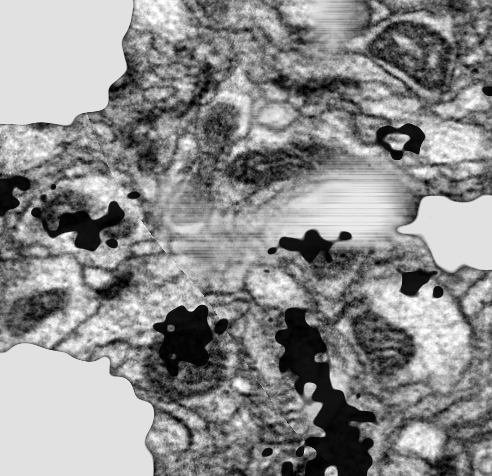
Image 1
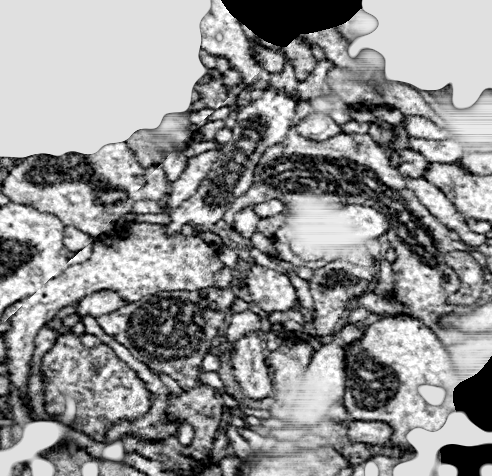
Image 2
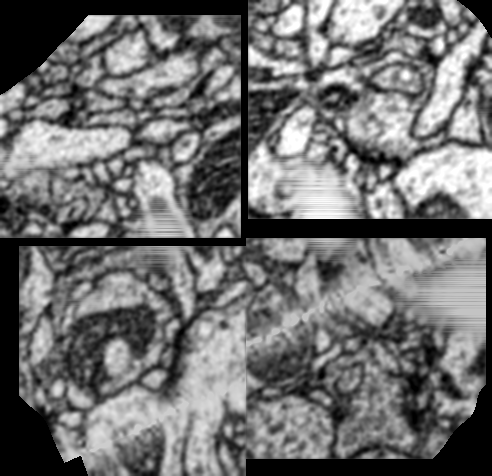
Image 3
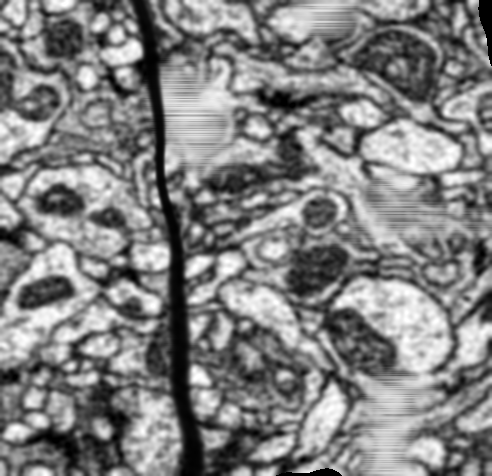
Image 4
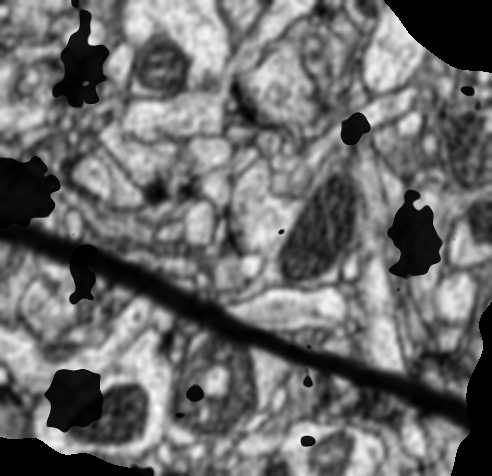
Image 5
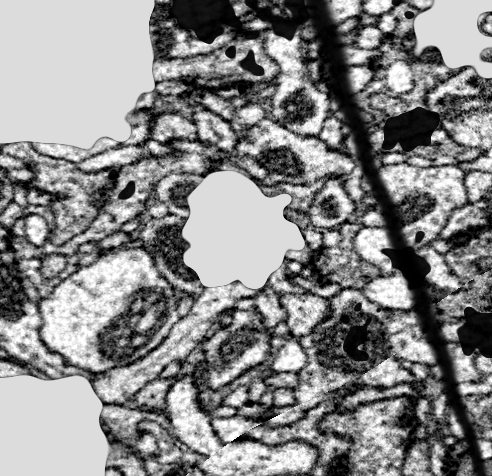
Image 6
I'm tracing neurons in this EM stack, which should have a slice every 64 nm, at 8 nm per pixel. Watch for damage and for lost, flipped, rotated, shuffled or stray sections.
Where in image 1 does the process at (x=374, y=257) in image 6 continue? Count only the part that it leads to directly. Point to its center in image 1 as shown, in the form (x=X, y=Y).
(x=228, y=118)

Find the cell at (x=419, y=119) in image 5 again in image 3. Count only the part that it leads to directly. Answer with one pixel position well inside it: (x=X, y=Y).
(x=292, y=21)

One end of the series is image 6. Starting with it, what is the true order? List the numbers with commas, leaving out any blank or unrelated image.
6, 4, 1, 2, 3, 5

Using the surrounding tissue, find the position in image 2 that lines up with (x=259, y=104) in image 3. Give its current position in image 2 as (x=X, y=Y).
(x=361, y=176)

